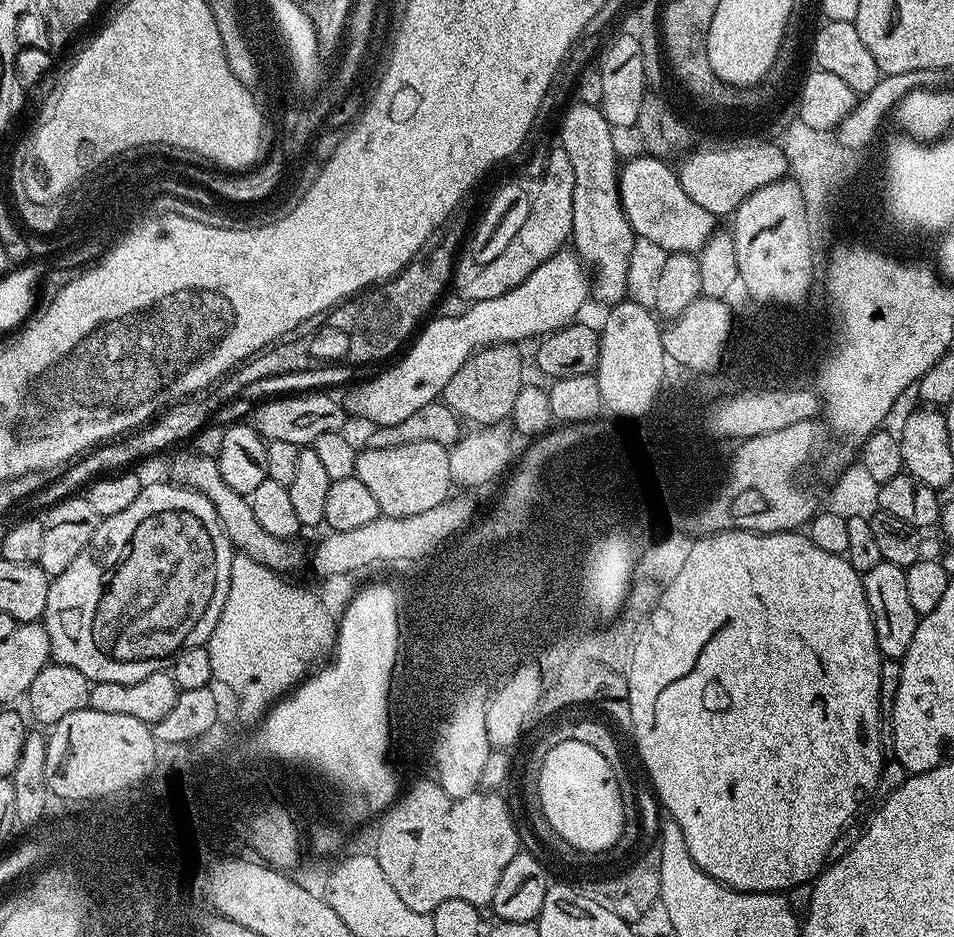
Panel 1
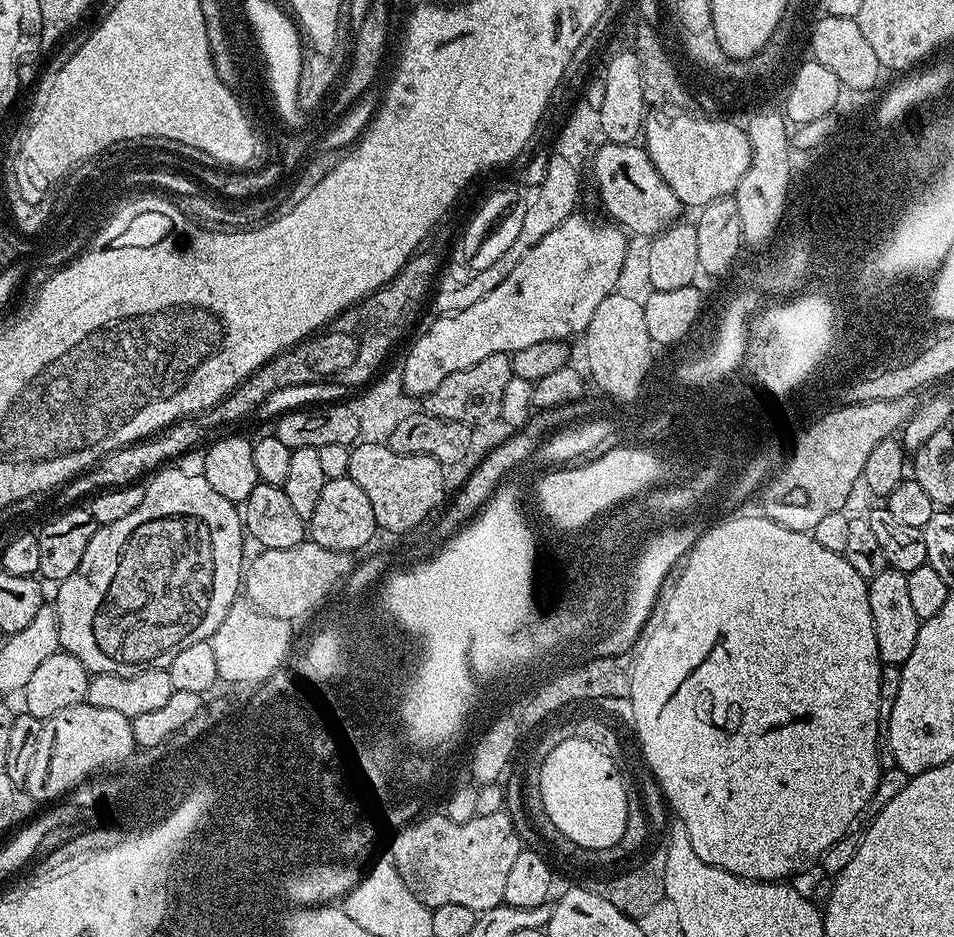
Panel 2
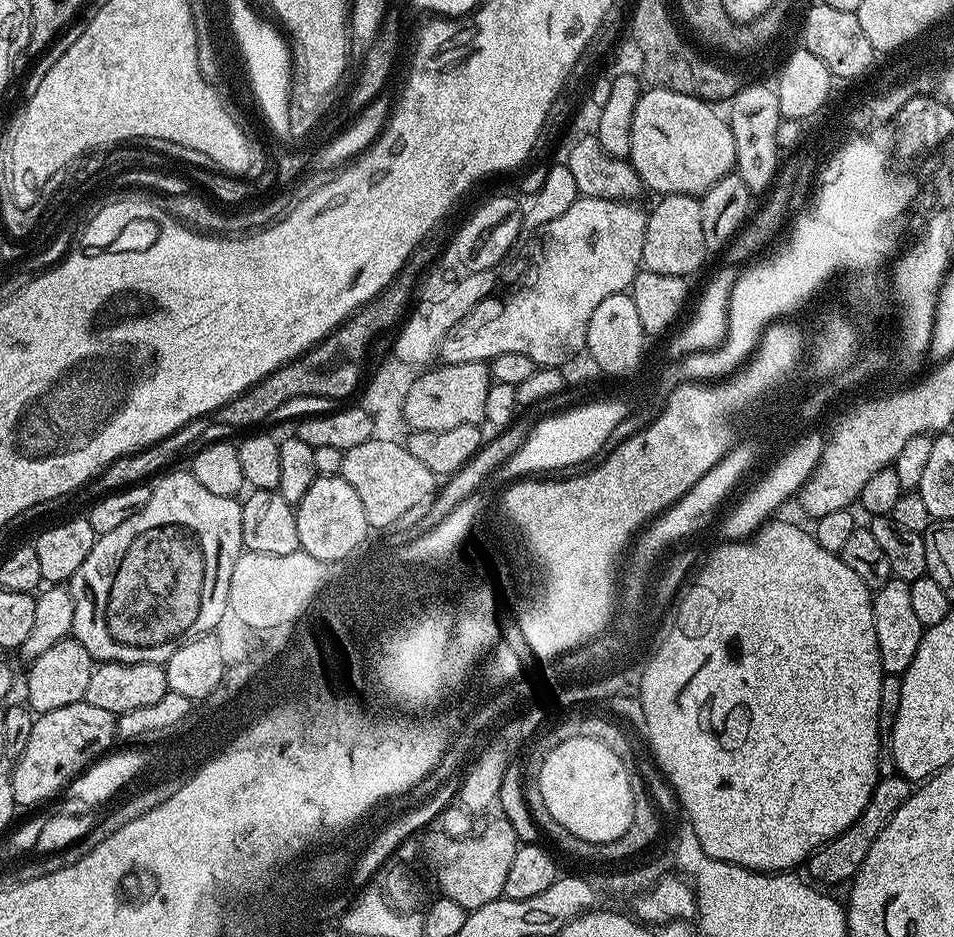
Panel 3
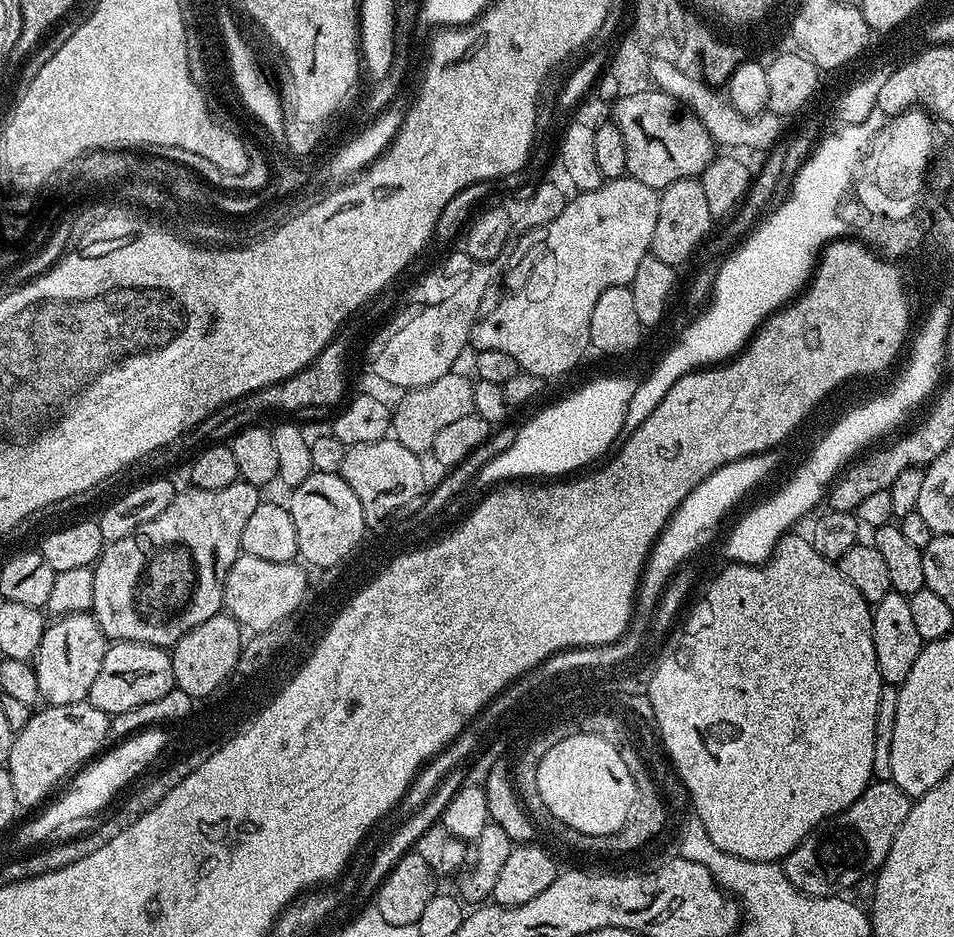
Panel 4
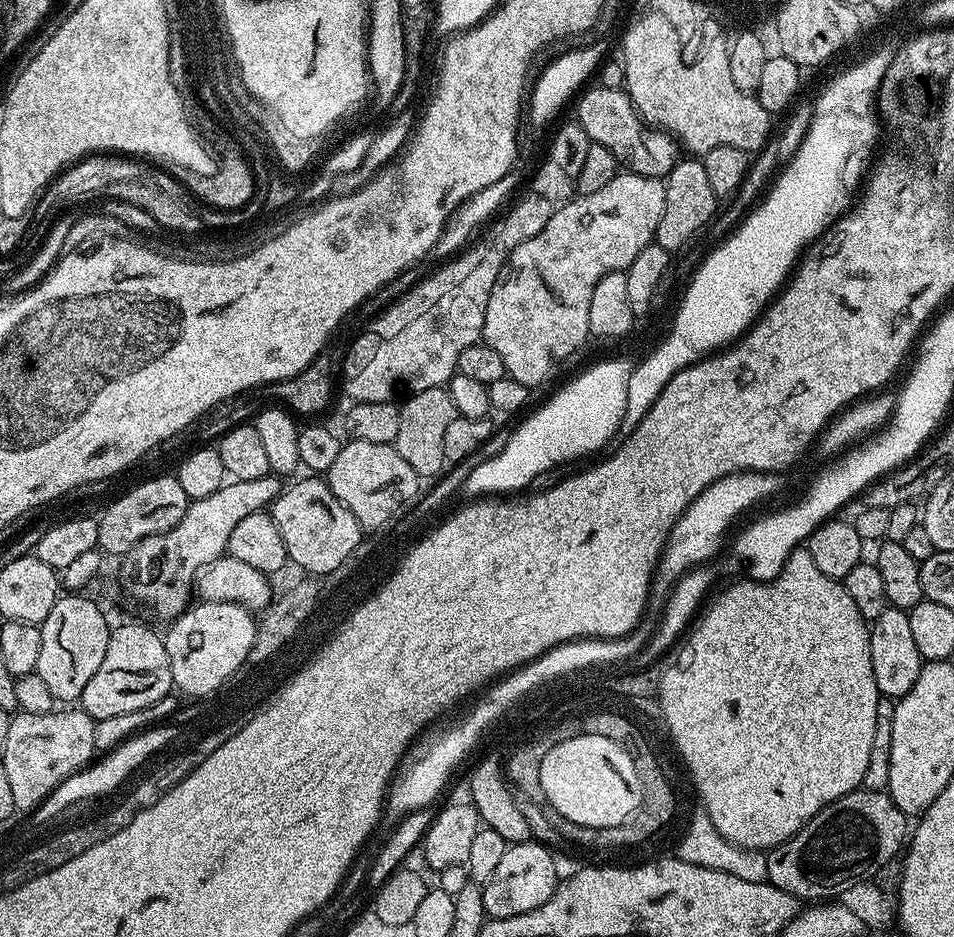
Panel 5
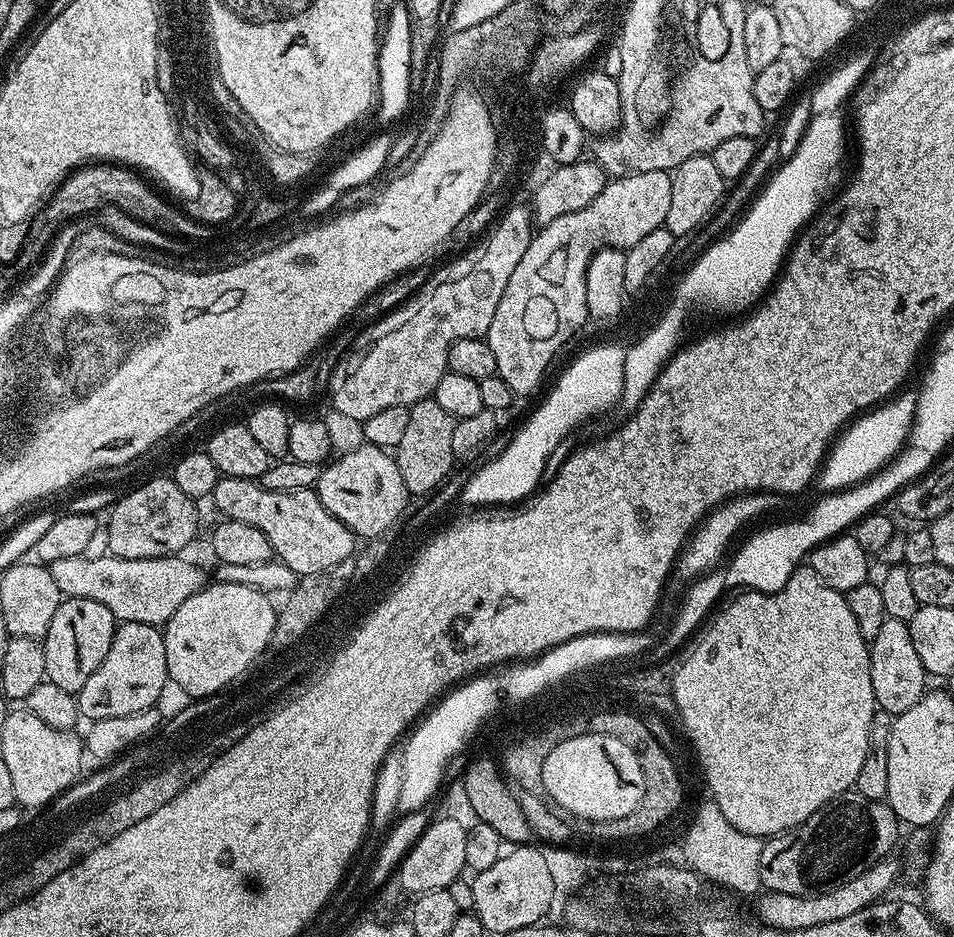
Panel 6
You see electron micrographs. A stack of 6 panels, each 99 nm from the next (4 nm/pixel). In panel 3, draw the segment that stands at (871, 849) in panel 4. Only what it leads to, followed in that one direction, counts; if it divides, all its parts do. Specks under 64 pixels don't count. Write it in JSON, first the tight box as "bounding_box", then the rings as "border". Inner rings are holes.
{"bounding_box":[806,774,913,886],"border":[[[897,774],[880,777],[876,781],[870,802],[862,810],[859,818],[841,836],[836,836],[833,840],[823,844],[821,848],[816,849],[808,857],[806,869],[808,868],[809,874],[807,873],[807,875],[820,886],[828,886],[824,884],[840,884],[843,880],[844,883],[851,881],[857,870],[862,866],[866,854],[870,854],[870,848],[878,838],[878,834],[882,834],[886,822],[890,822],[890,818],[898,810],[898,806],[902,806],[902,802],[906,802],[912,797],[913,791],[913,781],[906,779],[905,776]]]}

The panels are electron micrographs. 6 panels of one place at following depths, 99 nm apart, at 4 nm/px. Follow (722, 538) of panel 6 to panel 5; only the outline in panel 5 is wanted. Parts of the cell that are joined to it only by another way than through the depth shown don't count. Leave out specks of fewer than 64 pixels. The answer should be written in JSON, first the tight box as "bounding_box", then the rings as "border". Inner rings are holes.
{"bounding_box":[644,472,785,642],"border":[[[736,472],[726,478],[715,480],[691,503],[680,516],[678,522],[668,535],[663,554],[656,563],[652,574],[651,586],[648,590],[648,602],[645,604],[644,638],[650,642],[655,635],[658,617],[661,617],[668,597],[675,583],[687,570],[703,565],[720,548],[722,536],[728,526],[746,509],[758,500],[776,495],[784,486],[785,477],[781,473],[772,472]]]}

